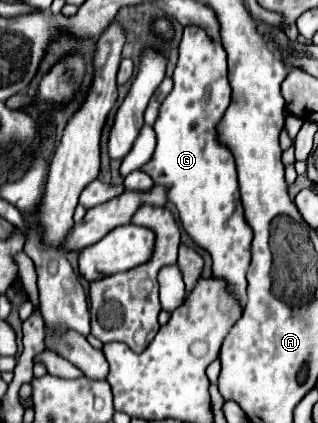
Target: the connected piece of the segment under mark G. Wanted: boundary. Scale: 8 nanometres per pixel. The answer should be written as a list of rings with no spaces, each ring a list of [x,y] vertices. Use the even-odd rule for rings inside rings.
[[[186,25],[172,77],[174,89],[164,99],[154,125],[158,145],[142,171],[146,171],[154,183],[168,187],[168,199],[176,205],[184,231],[198,247],[212,255],[214,275],[226,279],[236,297],[244,301],[252,231],[244,221],[234,157],[226,145],[218,143],[218,123],[230,105],[226,73],[224,47],[214,43],[204,29]]]

